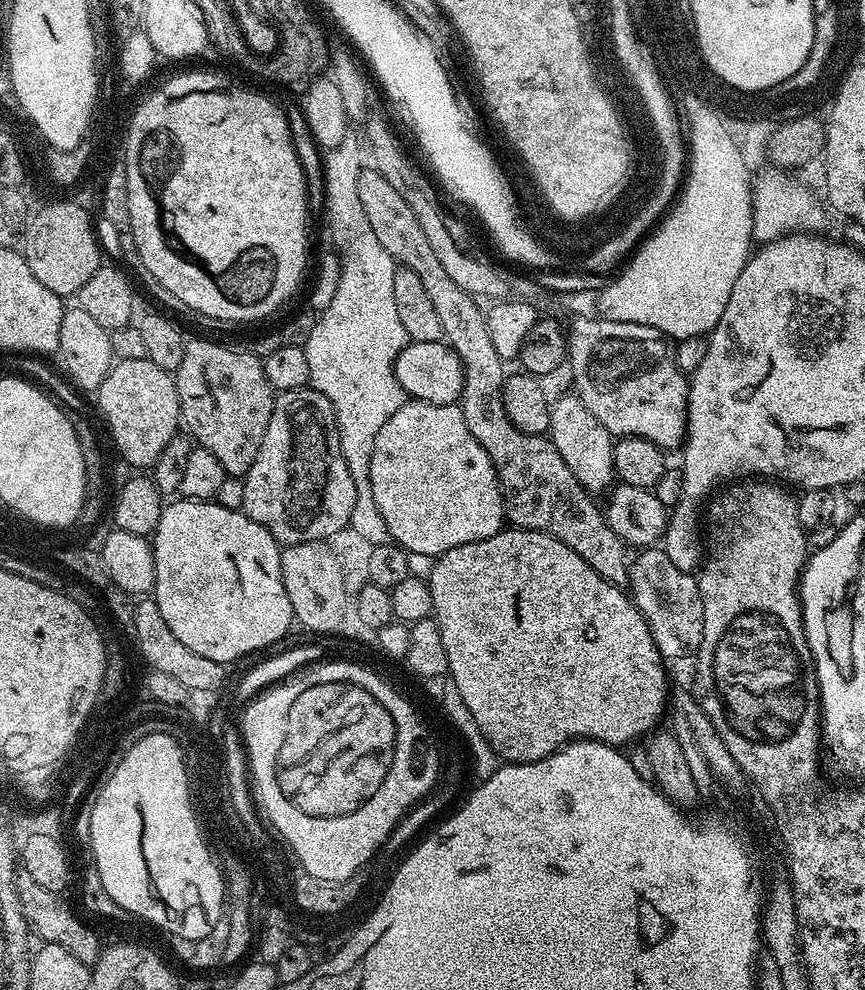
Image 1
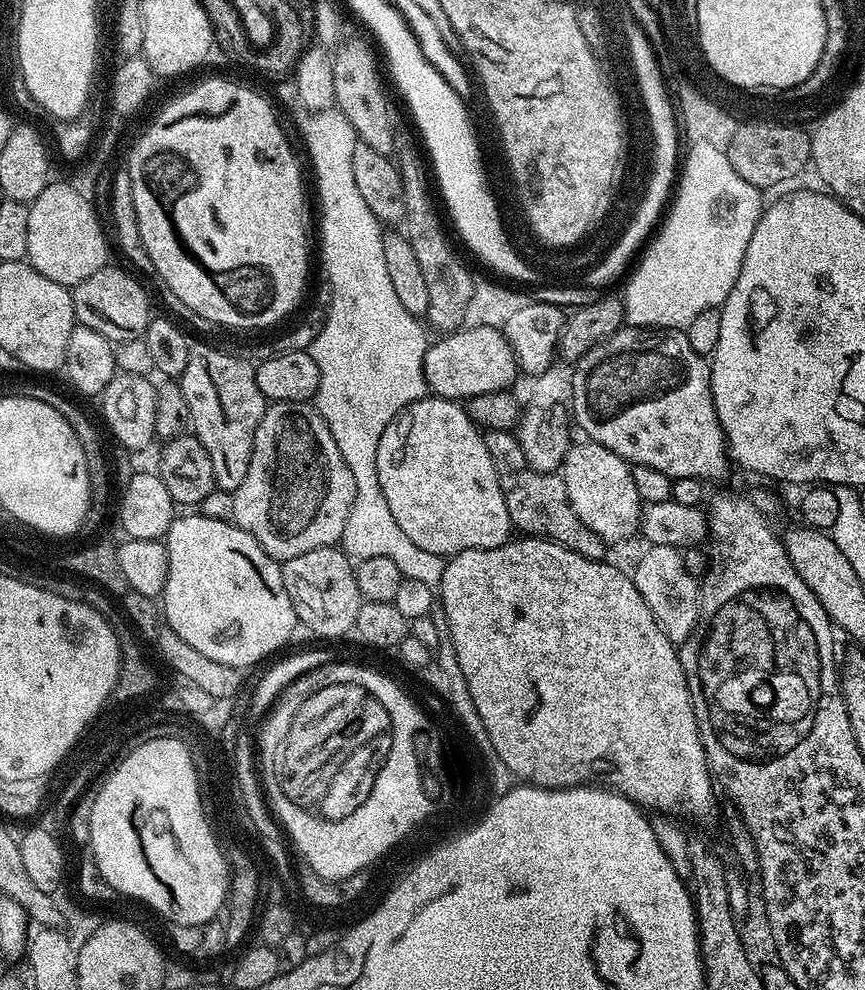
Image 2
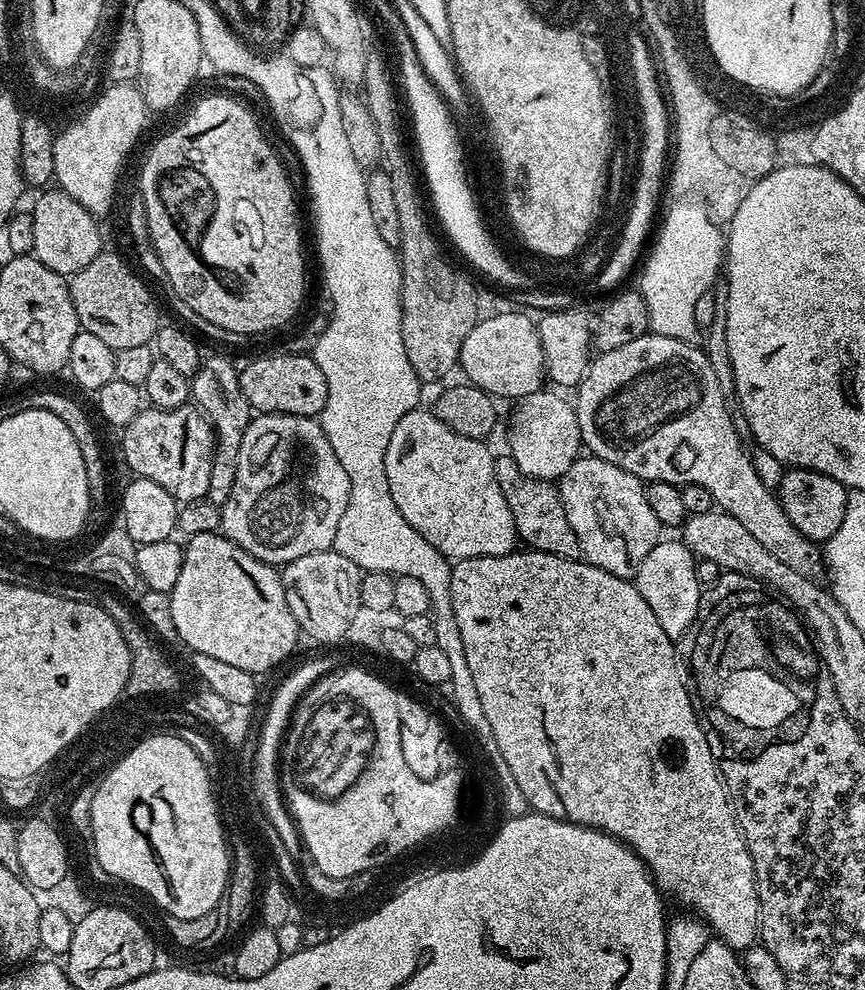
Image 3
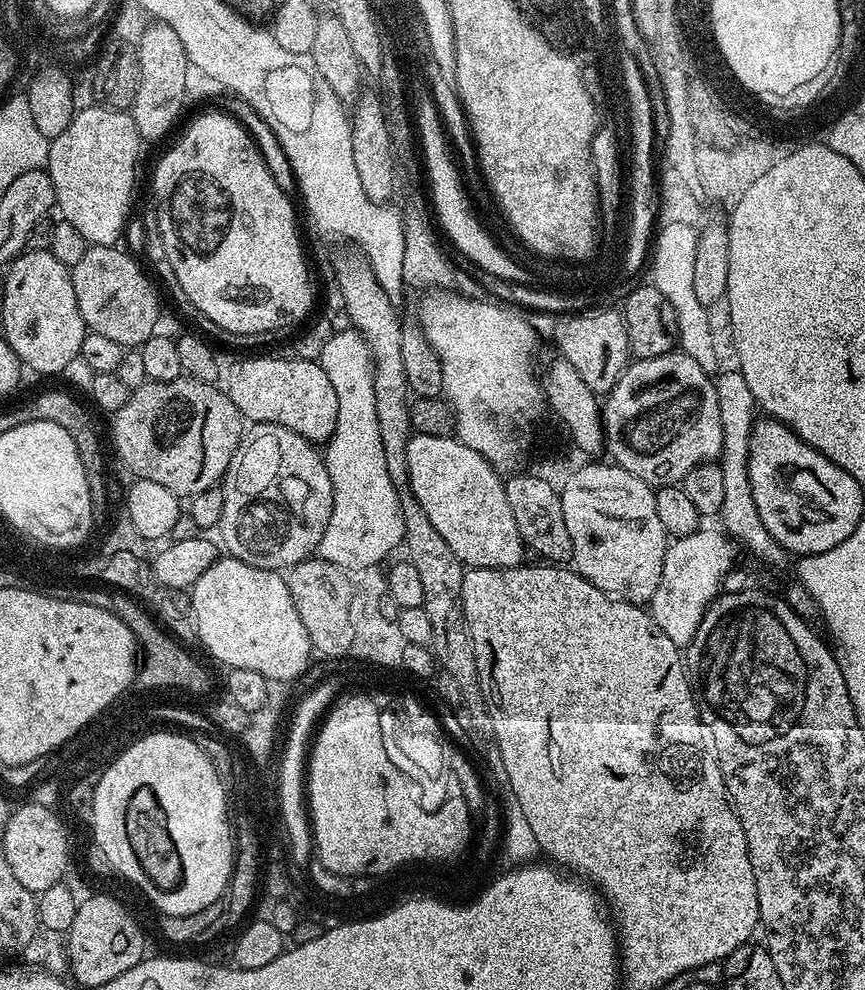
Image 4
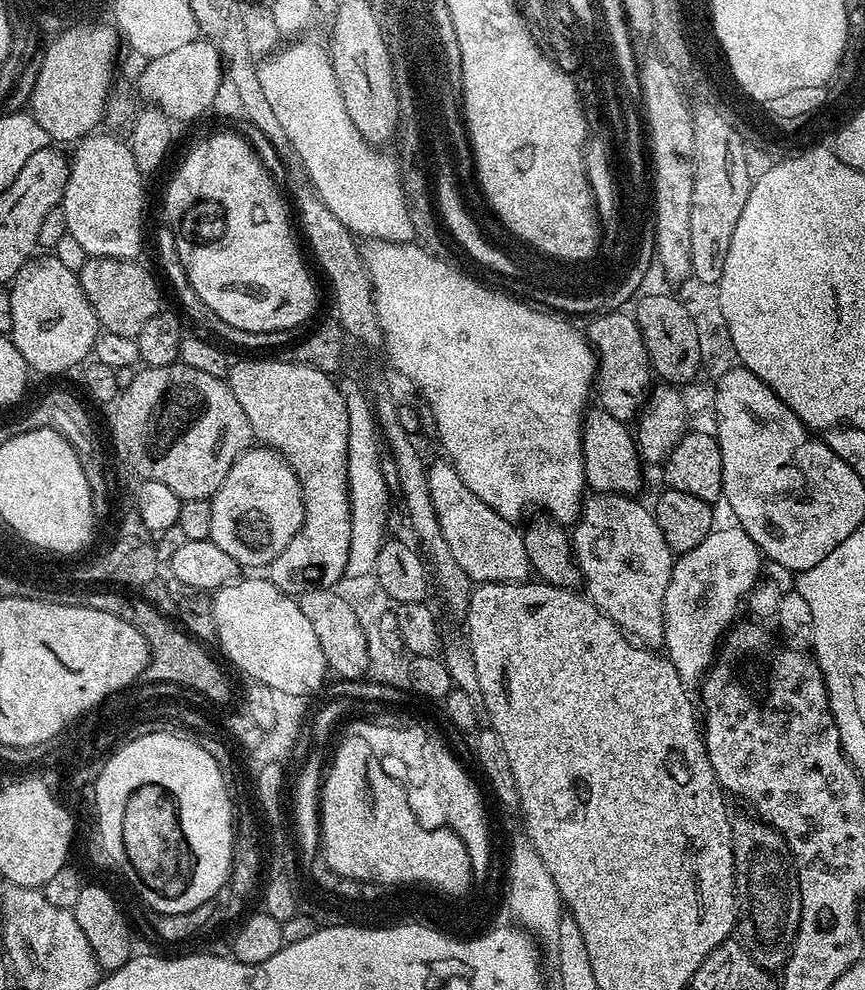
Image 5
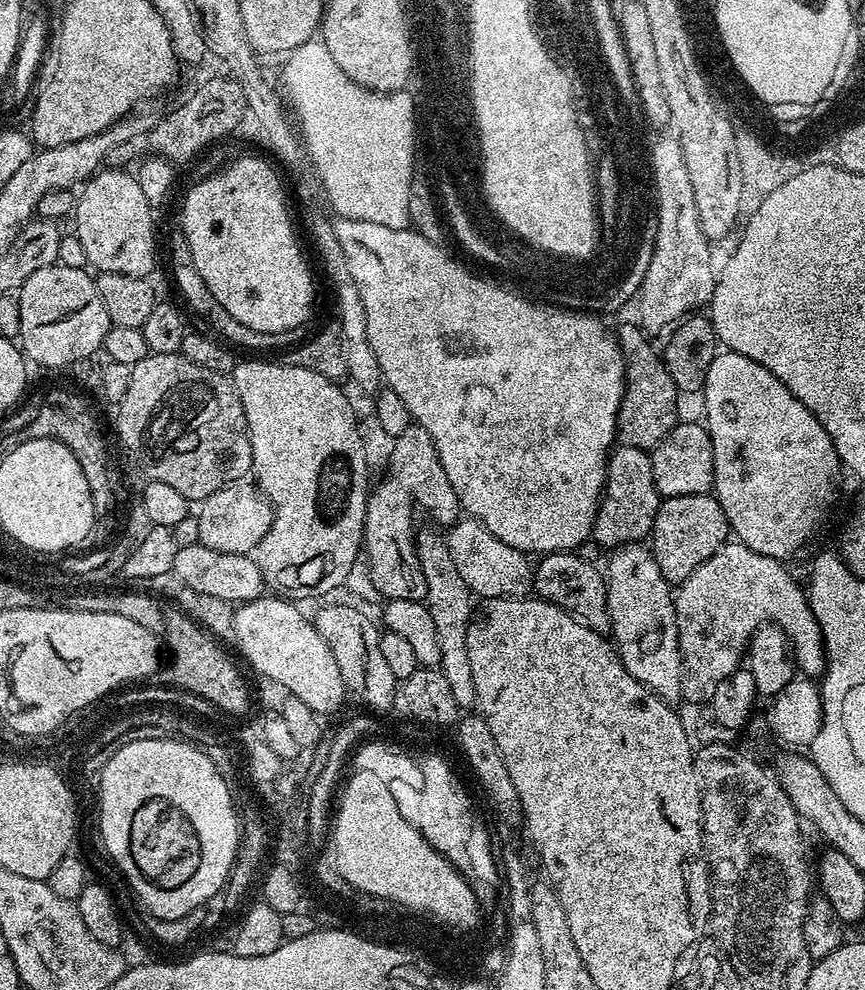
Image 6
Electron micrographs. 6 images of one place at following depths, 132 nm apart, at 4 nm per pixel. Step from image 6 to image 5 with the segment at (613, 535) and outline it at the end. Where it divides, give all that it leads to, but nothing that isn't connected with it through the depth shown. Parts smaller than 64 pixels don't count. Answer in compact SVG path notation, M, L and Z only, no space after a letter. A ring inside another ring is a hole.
M599 406L585 411L583 429L582 454L584 455L585 485L593 493L636 494L644 484L643 470L645 469L642 467L640 452L636 448L633 429L625 421L606 414L606 410Z

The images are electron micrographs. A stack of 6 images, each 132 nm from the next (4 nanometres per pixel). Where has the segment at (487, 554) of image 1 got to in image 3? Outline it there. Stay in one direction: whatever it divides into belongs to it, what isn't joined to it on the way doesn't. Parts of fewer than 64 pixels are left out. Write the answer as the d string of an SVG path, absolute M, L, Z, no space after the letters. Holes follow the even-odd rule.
M514 550L505 556L455 561L452 564L450 594L458 634L462 634L462 650L466 650L466 662L470 665L470 674L474 678L474 687L478 690L486 722L490 722L490 734L494 734L498 751L502 753L506 766L510 766L510 774L514 774L514 782L518 782L518 790L522 790L529 809L550 818L596 828L610 834L615 840L622 841L640 857L641 862L652 873L652 879L661 893L668 895L669 892L670 895L677 896L688 907L685 909L695 913L719 939L732 948L751 948L758 940L760 919L754 862L750 858L744 836L736 825L736 814L728 799L728 789L720 778L714 754L710 754L710 742L706 742L706 734L702 730L700 719L696 717L696 707L688 696L688 686L678 663L677 645L662 630L649 603L642 598L631 579L618 578L580 558L567 560L545 552L520 551Z

